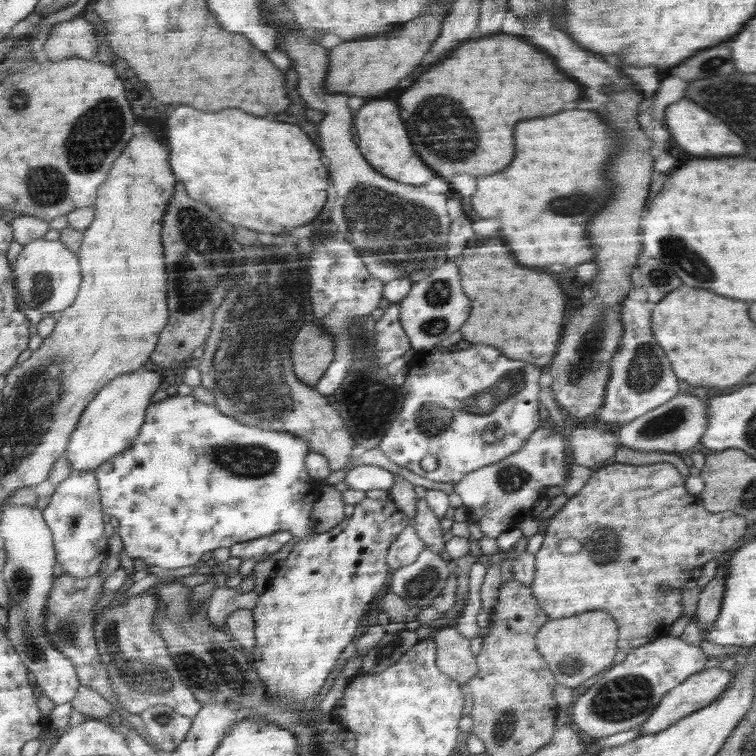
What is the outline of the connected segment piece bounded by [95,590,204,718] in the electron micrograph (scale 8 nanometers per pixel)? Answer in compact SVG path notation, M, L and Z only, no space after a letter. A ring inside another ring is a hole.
M150 590L137 596L128 596L125 592L104 608L97 615L95 626L102 660L109 668L118 698L130 714L142 715L154 705L166 705L182 716L193 718L204 704L185 683L168 654L164 639L154 628L154 615L157 615L160 604Z

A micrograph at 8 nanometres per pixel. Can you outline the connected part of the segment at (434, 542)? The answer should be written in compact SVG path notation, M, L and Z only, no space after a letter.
M417 497L415 516L413 525L417 530L418 536L424 541L425 548L435 553L444 552L445 542L442 538L443 530L439 525L439 518L430 510L427 500Z

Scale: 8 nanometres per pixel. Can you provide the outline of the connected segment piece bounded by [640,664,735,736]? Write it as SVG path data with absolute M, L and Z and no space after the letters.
M713 664L711 668L704 672L697 672L696 675L690 676L678 687L674 687L664 698L658 703L653 710L653 714L640 727L640 735L646 736L658 732L666 731L666 728L673 727L682 718L689 716L690 713L700 711L701 708L708 707L710 703L714 703L724 691L727 691L730 683L733 683L735 673L732 671L721 670L718 664Z

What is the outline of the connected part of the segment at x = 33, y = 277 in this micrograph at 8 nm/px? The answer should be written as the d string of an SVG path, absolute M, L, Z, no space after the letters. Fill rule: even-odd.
M40 239L27 245L18 256L15 272L17 272L22 301L30 307L39 309L44 316L62 312L76 302L76 294L83 281L82 266L78 253L62 240L50 242Z

